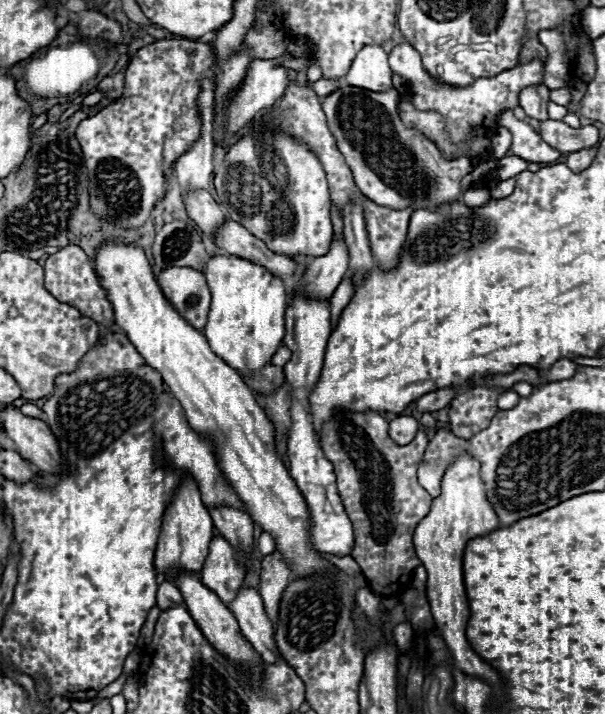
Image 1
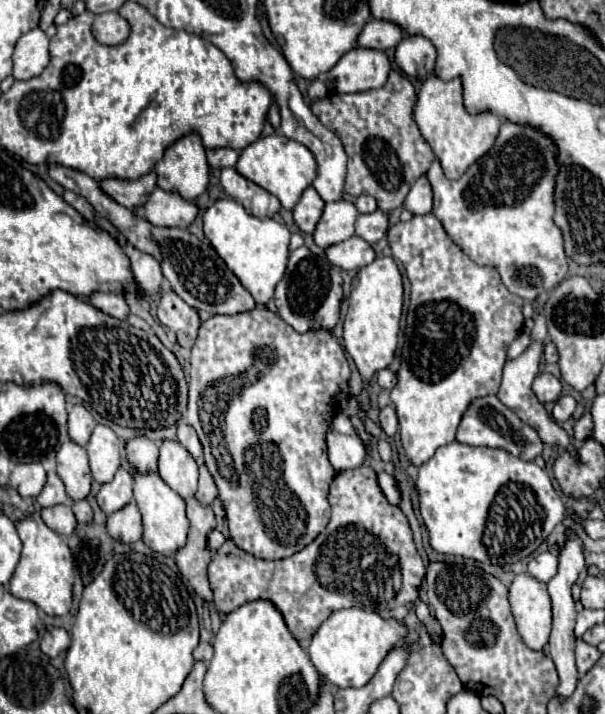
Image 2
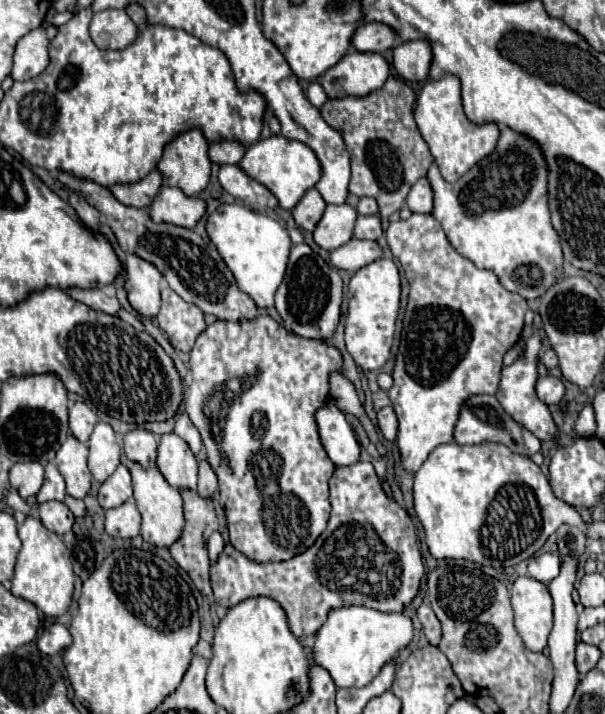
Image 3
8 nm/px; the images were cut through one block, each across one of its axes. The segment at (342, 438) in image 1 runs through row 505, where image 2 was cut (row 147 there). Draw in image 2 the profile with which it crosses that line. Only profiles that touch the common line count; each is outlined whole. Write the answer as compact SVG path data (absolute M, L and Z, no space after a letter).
M392 70L388 80L378 90L366 90L356 94L328 94L310 104L314 116L332 130L346 154L348 154L348 174L344 192L352 196L370 194L378 200L378 208L392 212L404 204L410 186L426 174L434 160L430 144L420 134L412 110L416 104L416 90L408 76L400 70Z

